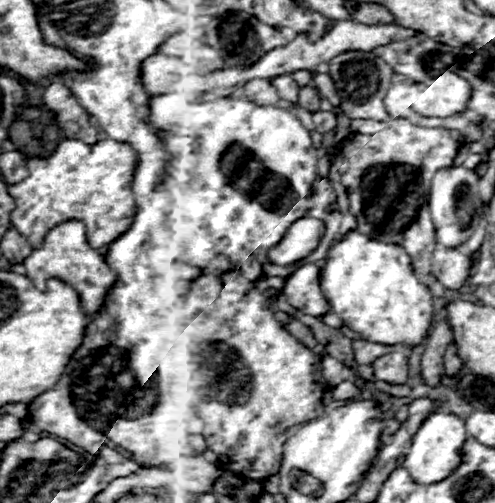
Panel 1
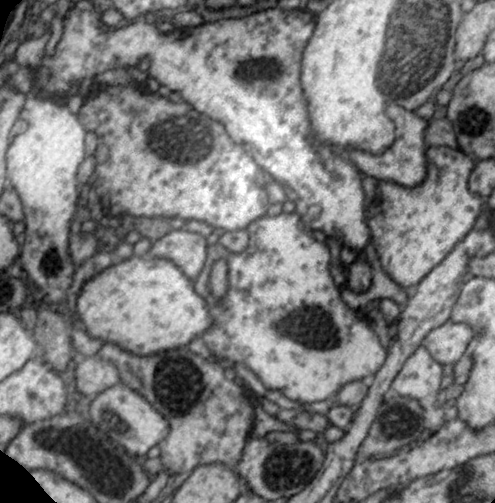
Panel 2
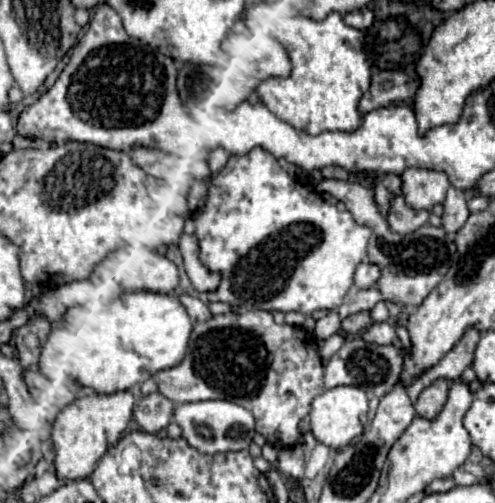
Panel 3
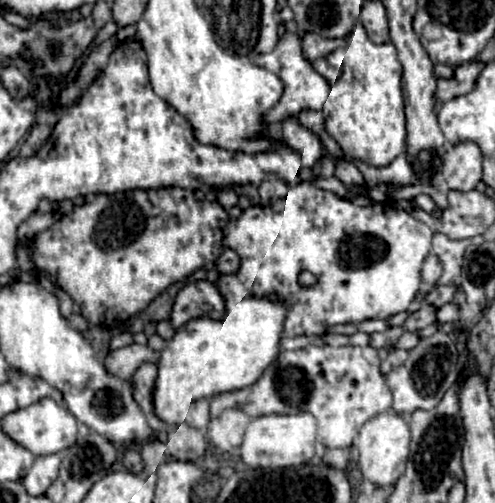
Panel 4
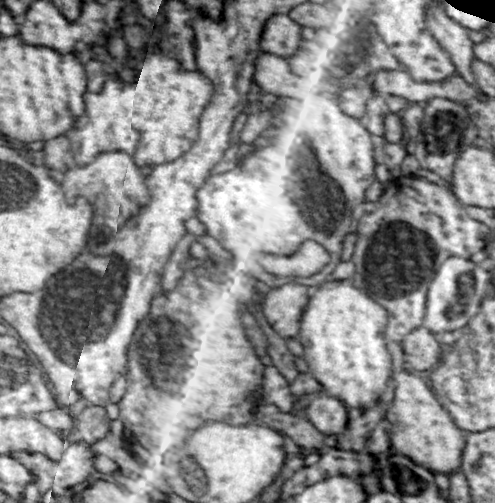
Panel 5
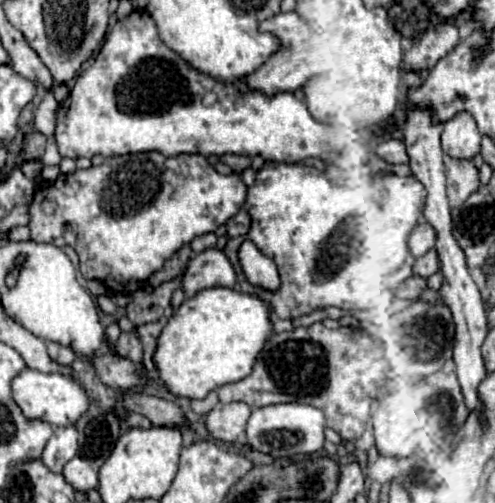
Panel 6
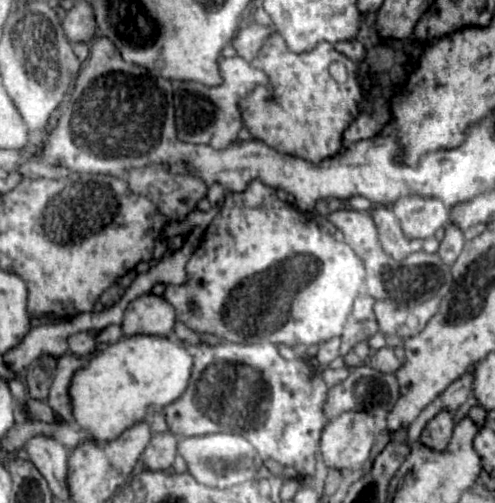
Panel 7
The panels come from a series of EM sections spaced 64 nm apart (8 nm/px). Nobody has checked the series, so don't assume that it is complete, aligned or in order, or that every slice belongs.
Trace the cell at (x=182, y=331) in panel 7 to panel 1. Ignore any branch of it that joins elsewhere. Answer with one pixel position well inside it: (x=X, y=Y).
(x=349, y=222)

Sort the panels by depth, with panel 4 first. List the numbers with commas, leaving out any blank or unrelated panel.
4, 2, 6, 1, 5, 3, 7

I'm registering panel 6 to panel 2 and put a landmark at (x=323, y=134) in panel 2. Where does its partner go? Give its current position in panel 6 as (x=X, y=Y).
(x=233, y=86)

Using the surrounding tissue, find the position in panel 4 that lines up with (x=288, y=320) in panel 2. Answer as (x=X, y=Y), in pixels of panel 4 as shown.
(x=328, y=262)

